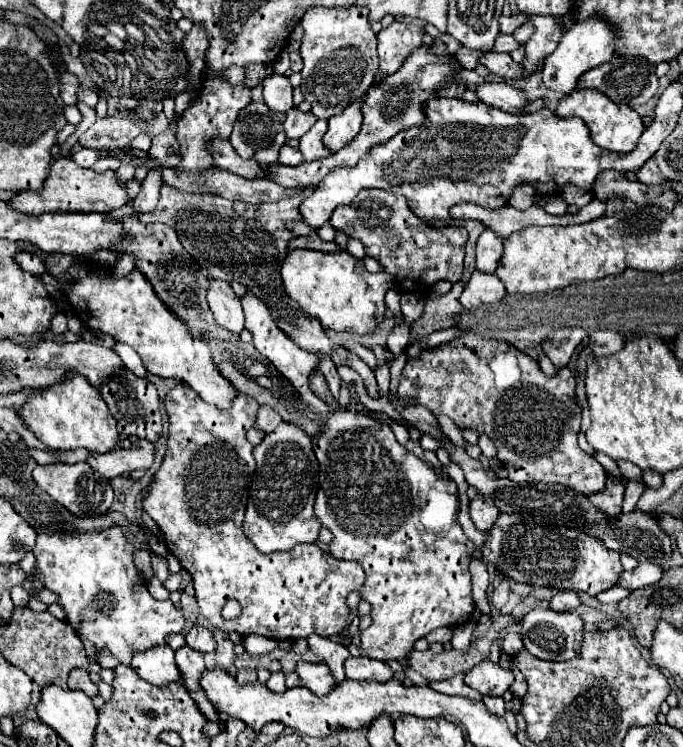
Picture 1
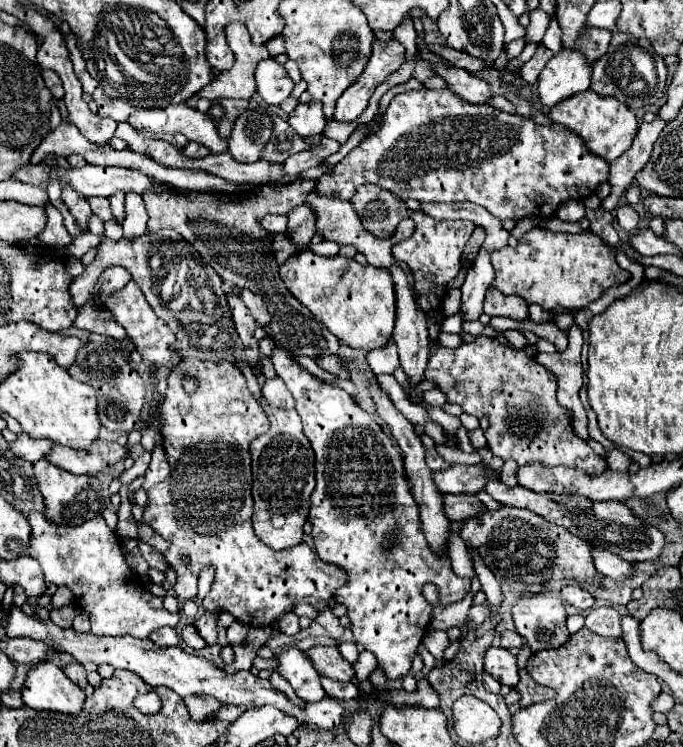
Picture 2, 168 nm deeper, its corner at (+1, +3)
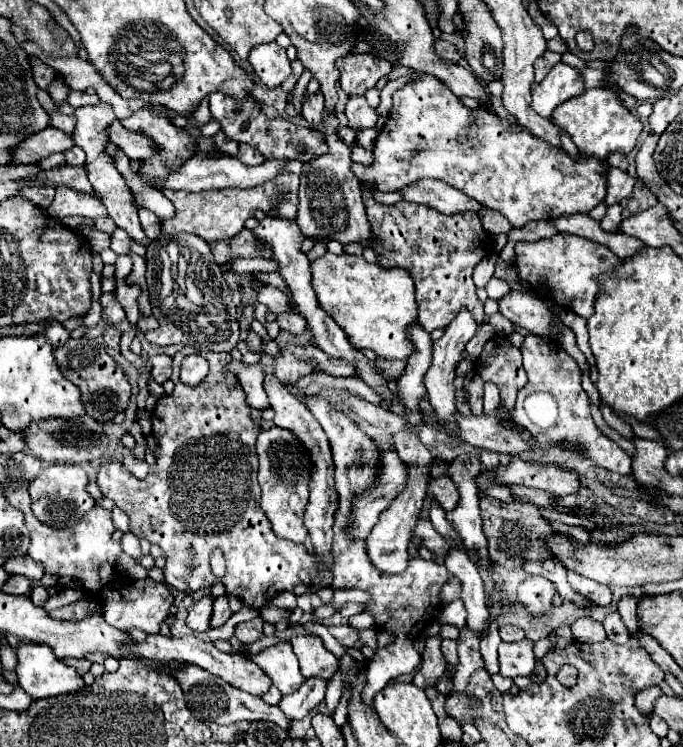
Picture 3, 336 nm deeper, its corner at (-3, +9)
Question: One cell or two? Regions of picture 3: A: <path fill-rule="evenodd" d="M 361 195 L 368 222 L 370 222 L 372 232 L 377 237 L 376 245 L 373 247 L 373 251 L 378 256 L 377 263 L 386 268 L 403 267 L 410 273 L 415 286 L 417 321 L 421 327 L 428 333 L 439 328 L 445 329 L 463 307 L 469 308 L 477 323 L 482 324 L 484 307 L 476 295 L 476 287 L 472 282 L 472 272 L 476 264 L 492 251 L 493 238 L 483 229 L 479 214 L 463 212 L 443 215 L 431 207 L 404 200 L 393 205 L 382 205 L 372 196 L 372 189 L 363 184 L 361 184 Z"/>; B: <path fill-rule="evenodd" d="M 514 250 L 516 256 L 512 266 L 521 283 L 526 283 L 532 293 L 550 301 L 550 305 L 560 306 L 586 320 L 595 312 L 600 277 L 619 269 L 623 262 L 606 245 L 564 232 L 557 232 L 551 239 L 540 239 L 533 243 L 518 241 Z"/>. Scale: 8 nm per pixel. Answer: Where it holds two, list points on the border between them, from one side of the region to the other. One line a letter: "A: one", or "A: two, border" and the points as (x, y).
A: one
B: one

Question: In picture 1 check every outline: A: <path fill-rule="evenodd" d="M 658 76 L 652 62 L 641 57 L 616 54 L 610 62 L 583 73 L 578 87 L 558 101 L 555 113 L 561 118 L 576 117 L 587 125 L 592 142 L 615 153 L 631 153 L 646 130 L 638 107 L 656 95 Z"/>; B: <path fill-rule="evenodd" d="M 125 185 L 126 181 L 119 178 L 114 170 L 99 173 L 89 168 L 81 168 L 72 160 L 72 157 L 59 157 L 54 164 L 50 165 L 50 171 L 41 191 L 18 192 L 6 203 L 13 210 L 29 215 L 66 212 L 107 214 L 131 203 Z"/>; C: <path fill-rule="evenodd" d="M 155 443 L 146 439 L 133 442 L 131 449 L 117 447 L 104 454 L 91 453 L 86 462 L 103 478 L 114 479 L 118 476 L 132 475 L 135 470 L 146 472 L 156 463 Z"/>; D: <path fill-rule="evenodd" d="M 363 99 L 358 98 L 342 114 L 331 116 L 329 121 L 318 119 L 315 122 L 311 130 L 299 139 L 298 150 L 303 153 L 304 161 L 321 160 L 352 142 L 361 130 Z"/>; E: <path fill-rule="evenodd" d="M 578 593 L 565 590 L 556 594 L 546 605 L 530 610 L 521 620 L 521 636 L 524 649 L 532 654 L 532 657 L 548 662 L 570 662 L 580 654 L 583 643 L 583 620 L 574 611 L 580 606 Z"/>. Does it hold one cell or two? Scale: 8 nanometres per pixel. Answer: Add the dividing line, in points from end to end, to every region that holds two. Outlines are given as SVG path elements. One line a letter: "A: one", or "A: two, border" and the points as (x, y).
A: two, border (577, 88), (596, 89), (606, 94), (615, 102), (626, 103), (636, 109)
B: one
C: one
D: two, border (328, 121), (322, 143), (330, 153)
E: two, border (546, 605), (555, 611), (573, 611)

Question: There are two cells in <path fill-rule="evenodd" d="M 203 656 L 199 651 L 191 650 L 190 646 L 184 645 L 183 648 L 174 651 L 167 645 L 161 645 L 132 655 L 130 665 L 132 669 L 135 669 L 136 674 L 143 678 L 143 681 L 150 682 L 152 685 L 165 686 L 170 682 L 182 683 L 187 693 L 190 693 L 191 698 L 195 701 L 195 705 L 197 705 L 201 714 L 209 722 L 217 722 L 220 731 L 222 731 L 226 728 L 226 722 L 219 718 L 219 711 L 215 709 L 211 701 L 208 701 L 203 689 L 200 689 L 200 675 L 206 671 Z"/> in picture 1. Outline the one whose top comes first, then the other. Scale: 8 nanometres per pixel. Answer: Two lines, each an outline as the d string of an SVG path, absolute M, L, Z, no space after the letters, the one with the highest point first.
M167 645L155 646L150 650L132 655L130 663L143 681L152 685L165 686L170 682L182 683L182 674L174 659L175 651Z
M184 645L183 648L175 651L174 659L182 674L182 685L187 693L190 693L201 714L209 722L217 722L220 731L222 731L226 728L226 722L219 718L219 711L215 709L211 701L208 701L203 689L200 689L200 675L206 671L203 656L199 651L191 650L190 646Z

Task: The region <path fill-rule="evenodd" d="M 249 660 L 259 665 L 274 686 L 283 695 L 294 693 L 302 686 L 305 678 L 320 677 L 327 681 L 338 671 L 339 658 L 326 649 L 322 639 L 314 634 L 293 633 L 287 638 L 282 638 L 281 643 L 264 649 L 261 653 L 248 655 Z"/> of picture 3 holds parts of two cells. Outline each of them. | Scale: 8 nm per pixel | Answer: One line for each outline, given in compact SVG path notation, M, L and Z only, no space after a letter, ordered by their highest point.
M293 633L287 637L298 658L305 678L320 677L327 681L338 671L339 658L326 649L322 639L314 634Z
M282 638L281 643L268 647L261 653L248 656L253 664L259 665L267 673L283 695L296 692L305 680L292 644L287 638Z

